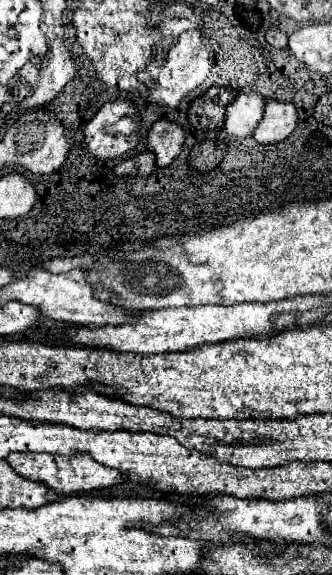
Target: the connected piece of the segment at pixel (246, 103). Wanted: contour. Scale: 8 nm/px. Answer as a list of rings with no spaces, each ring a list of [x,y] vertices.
[[[238,95],[224,111],[224,131],[230,137],[244,139],[252,135],[256,123],[262,119],[262,109],[266,101],[250,101],[248,95]]]

